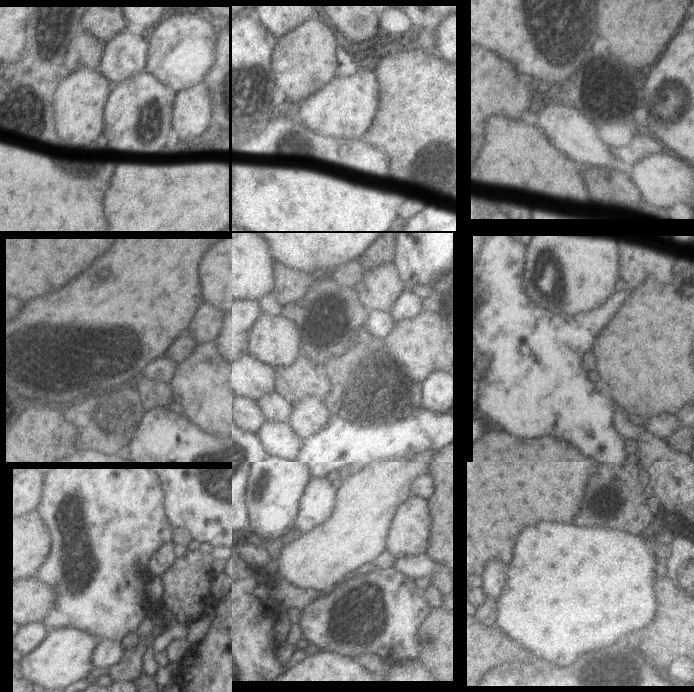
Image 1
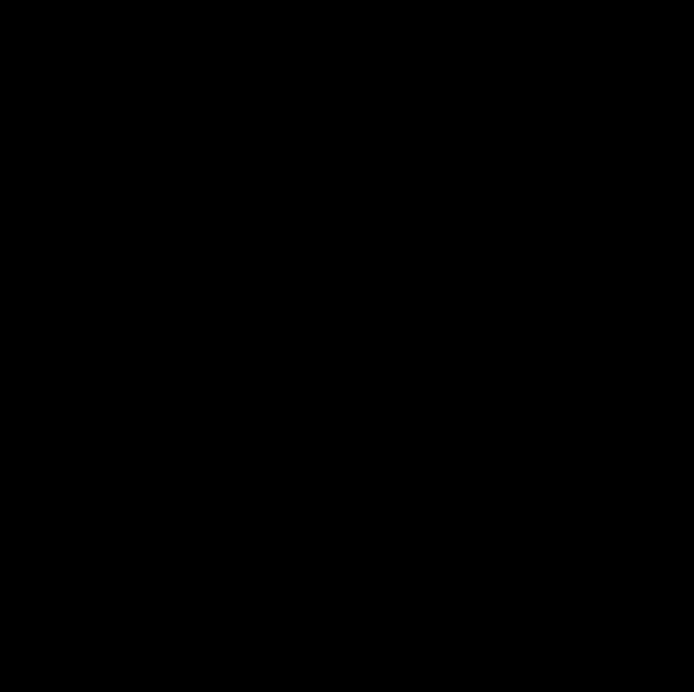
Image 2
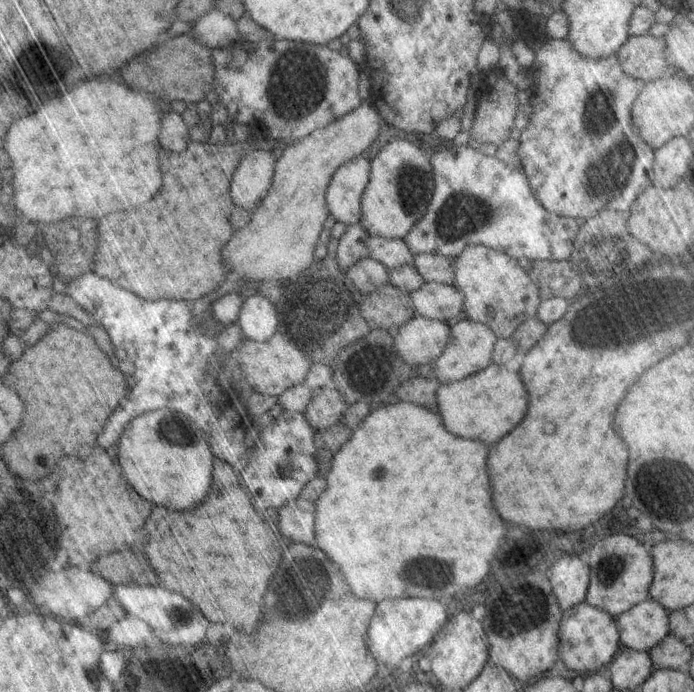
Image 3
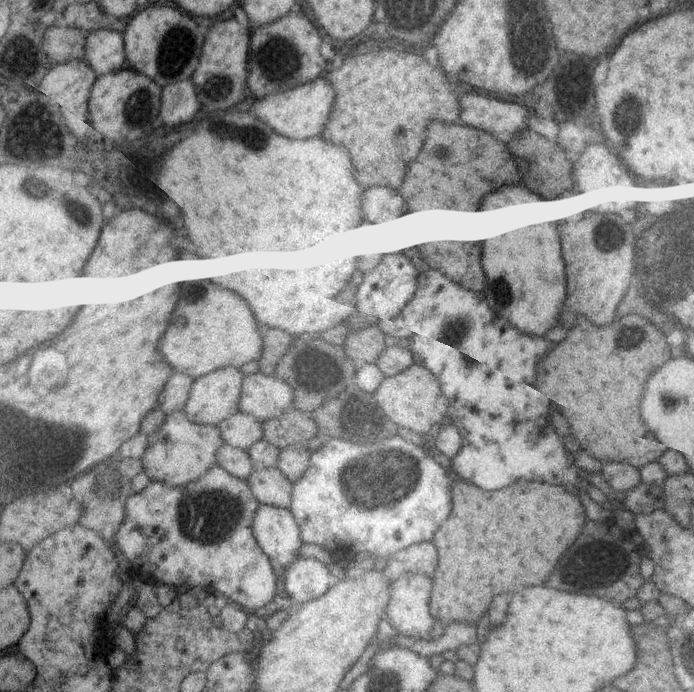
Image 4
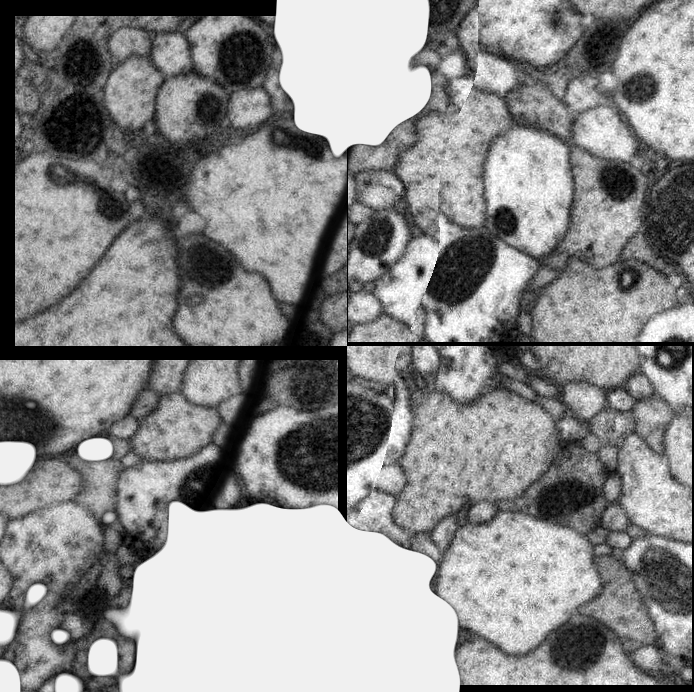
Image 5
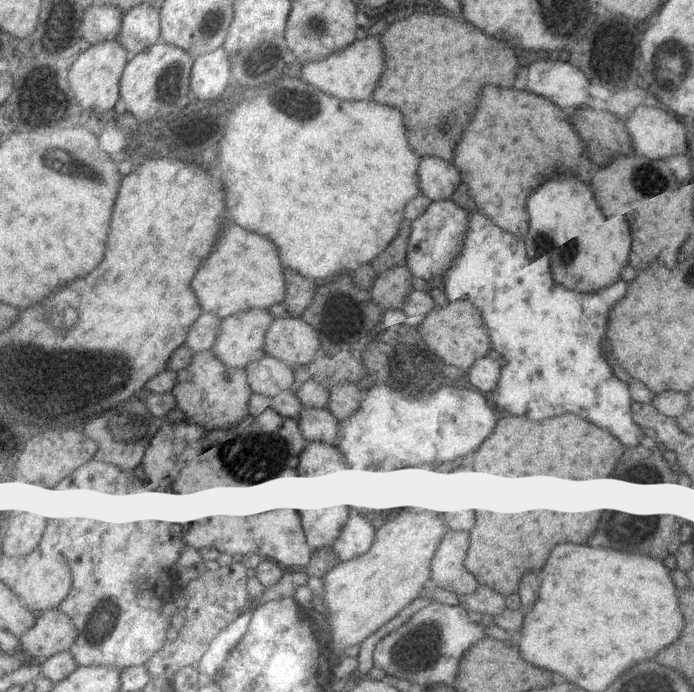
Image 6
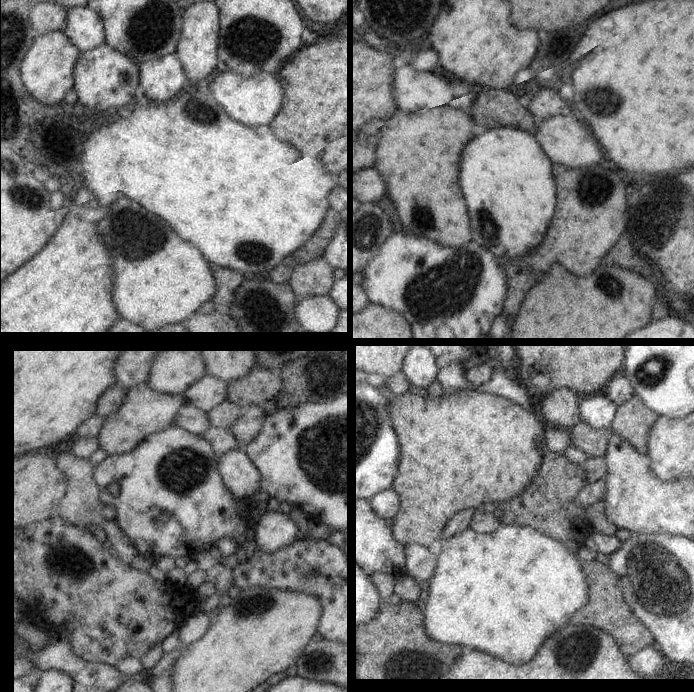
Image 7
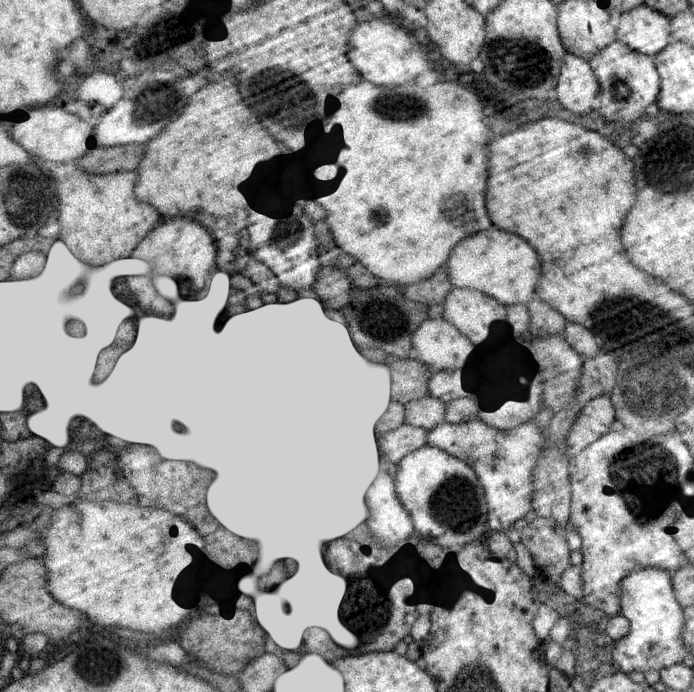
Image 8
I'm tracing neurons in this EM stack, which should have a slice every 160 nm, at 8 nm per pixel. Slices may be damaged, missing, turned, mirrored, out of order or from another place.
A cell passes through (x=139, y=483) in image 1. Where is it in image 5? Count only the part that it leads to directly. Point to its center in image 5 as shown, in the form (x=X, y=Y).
(x=49, y=550)

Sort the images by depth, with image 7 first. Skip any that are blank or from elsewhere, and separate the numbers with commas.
7, 5, 4, 6, 1, 3, 8

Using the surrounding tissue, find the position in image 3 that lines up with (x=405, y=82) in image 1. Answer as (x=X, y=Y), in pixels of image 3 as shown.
(x=353, y=657)

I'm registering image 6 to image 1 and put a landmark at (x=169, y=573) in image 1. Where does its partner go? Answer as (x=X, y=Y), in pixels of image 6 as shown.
(x=201, y=587)

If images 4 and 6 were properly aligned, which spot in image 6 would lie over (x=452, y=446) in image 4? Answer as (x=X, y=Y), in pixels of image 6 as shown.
(x=486, y=376)

